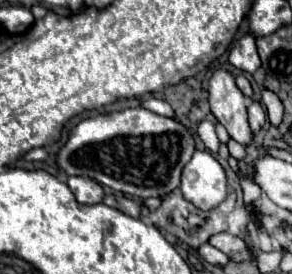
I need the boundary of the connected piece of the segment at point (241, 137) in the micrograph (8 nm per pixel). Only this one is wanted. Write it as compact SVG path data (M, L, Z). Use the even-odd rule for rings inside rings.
M223 69L215 71L209 81L209 105L231 139L245 147L253 143L253 131L247 123L247 99L237 89L235 79Z

